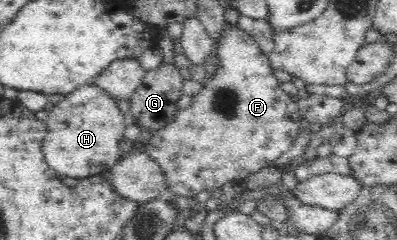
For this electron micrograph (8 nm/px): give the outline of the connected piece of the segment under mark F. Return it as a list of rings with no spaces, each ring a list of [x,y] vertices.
[[[226,23],[212,54],[219,61],[215,72],[200,83],[201,90],[192,96],[190,105],[179,109],[170,123],[156,130],[142,149],[158,162],[166,176],[167,193],[171,195],[195,198],[202,191],[210,192],[226,183],[240,182],[266,167],[275,166],[274,161],[292,147],[302,127],[297,100],[280,88],[281,84],[272,74],[270,60],[250,34],[235,24]]]

